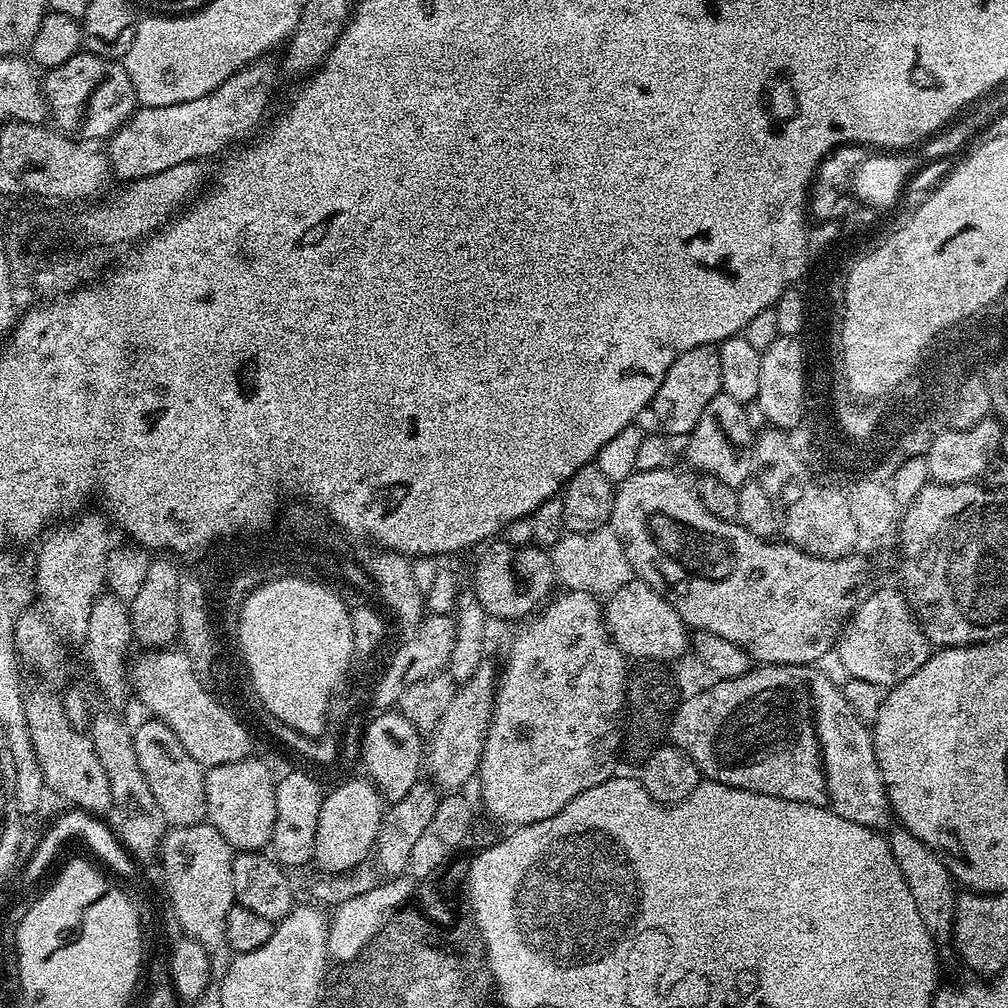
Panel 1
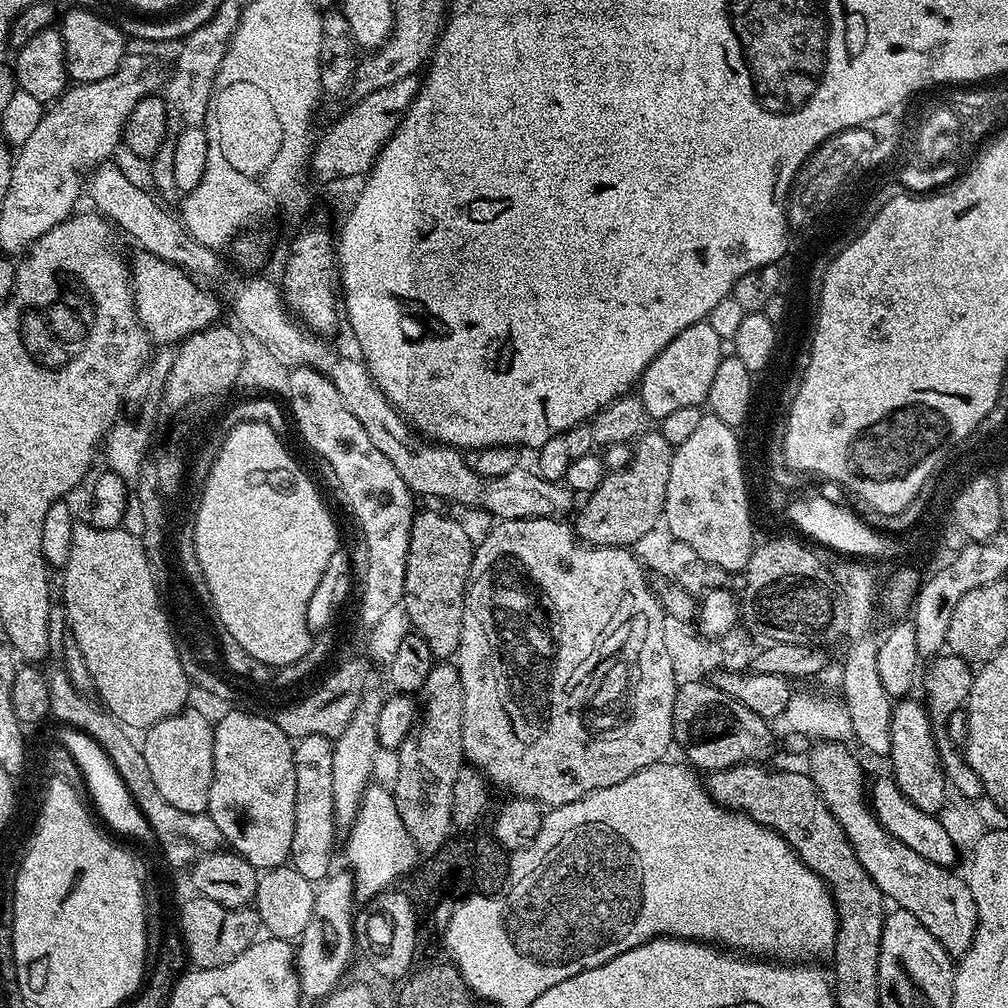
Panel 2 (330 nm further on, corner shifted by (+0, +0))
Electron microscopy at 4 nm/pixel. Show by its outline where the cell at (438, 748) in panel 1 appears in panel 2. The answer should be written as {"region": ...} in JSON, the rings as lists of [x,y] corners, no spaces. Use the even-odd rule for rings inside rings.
{"region":[[[347,871],[338,872],[329,875],[328,879],[316,888],[314,914],[310,914],[310,922],[307,923],[306,930],[302,930],[294,948],[296,966],[301,969],[304,987],[310,993],[324,992],[324,989],[341,983],[350,964],[348,959],[352,956],[352,948],[354,949],[354,885]]]}

